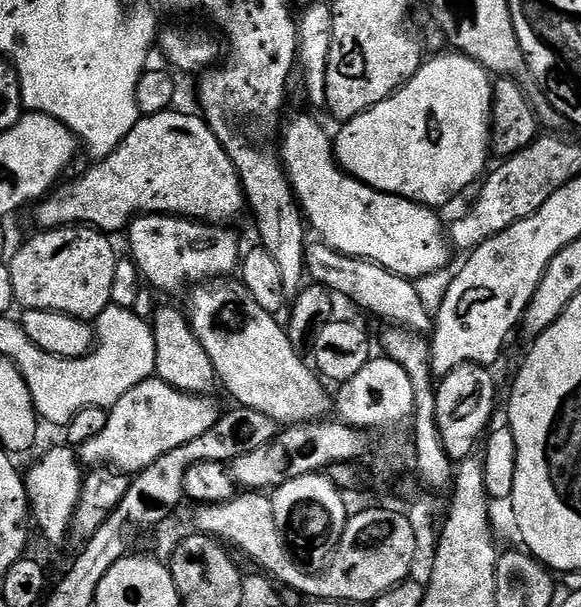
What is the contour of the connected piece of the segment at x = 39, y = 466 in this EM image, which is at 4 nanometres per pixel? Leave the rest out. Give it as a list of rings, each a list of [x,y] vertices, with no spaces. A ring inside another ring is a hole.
[[[65,444],[50,449],[30,470],[25,470],[26,499],[32,521],[42,528],[42,533],[54,545],[66,545],[70,532],[70,520],[74,518],[74,508],[82,490],[83,466],[77,452]]]

